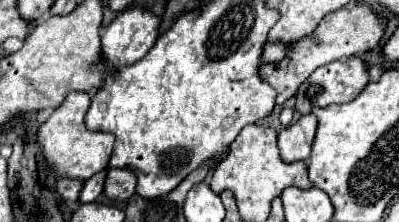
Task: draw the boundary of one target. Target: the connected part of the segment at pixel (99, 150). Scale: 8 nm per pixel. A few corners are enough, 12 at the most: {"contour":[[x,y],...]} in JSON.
{"contour":[[71,92],[37,142],[49,172],[85,182],[109,164],[115,136],[89,132]]}

